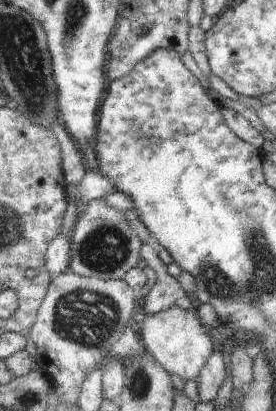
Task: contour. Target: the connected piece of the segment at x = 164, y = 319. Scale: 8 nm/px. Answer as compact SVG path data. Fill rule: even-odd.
M171 307L161 313L146 313L140 332L145 347L173 375L178 375L185 383L199 382L201 373L215 353L215 343L209 336L209 328L197 311L183 307Z

